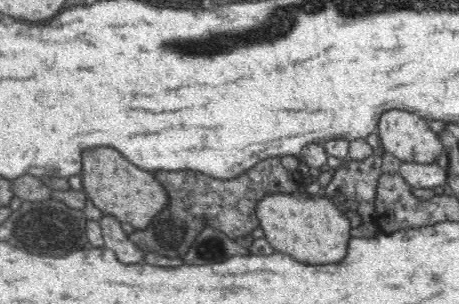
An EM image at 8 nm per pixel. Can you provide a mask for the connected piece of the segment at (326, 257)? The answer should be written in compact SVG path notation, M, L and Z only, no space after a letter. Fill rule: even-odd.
M273 193L257 203L257 219L267 241L277 253L291 255L305 265L337 265L349 253L351 221L341 213L331 199L321 199L315 193Z

